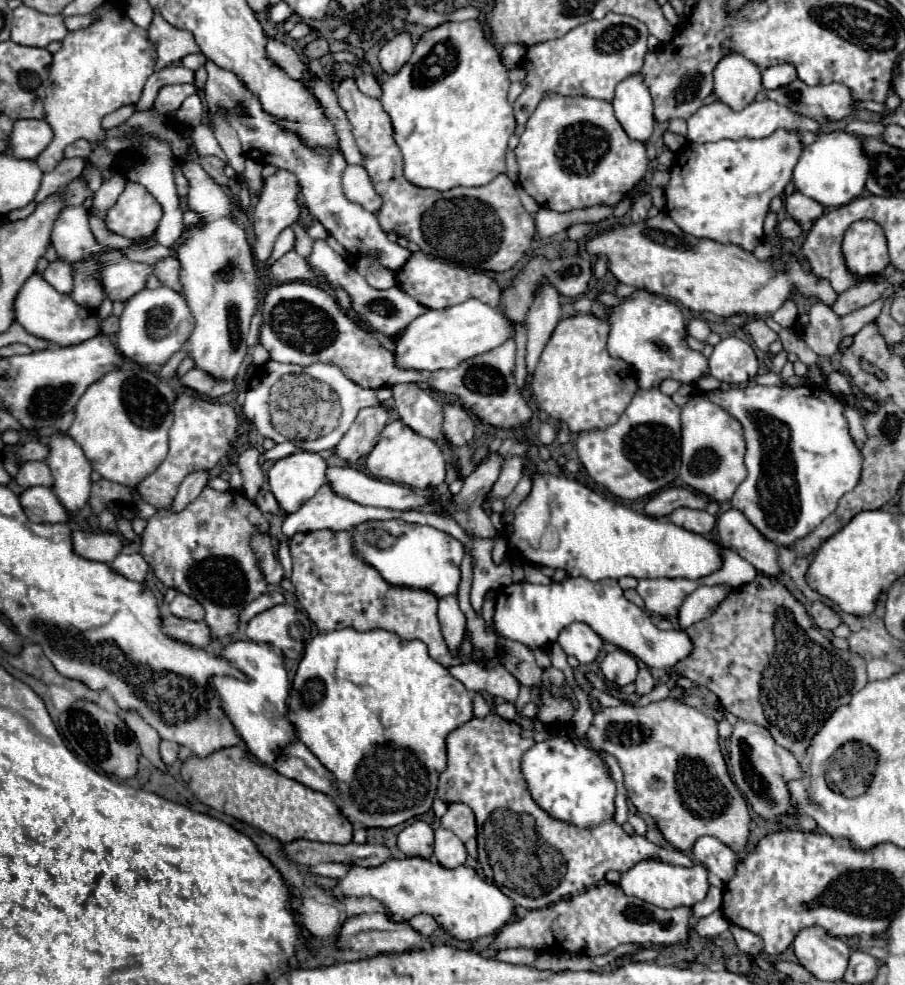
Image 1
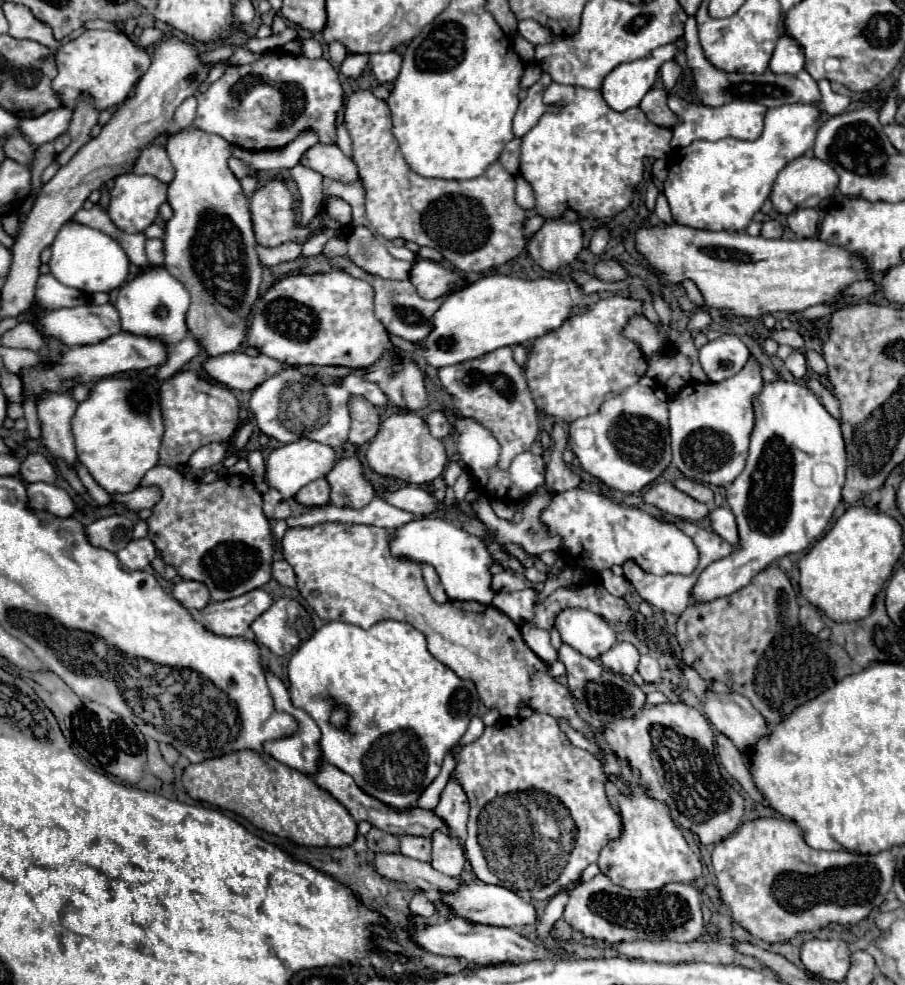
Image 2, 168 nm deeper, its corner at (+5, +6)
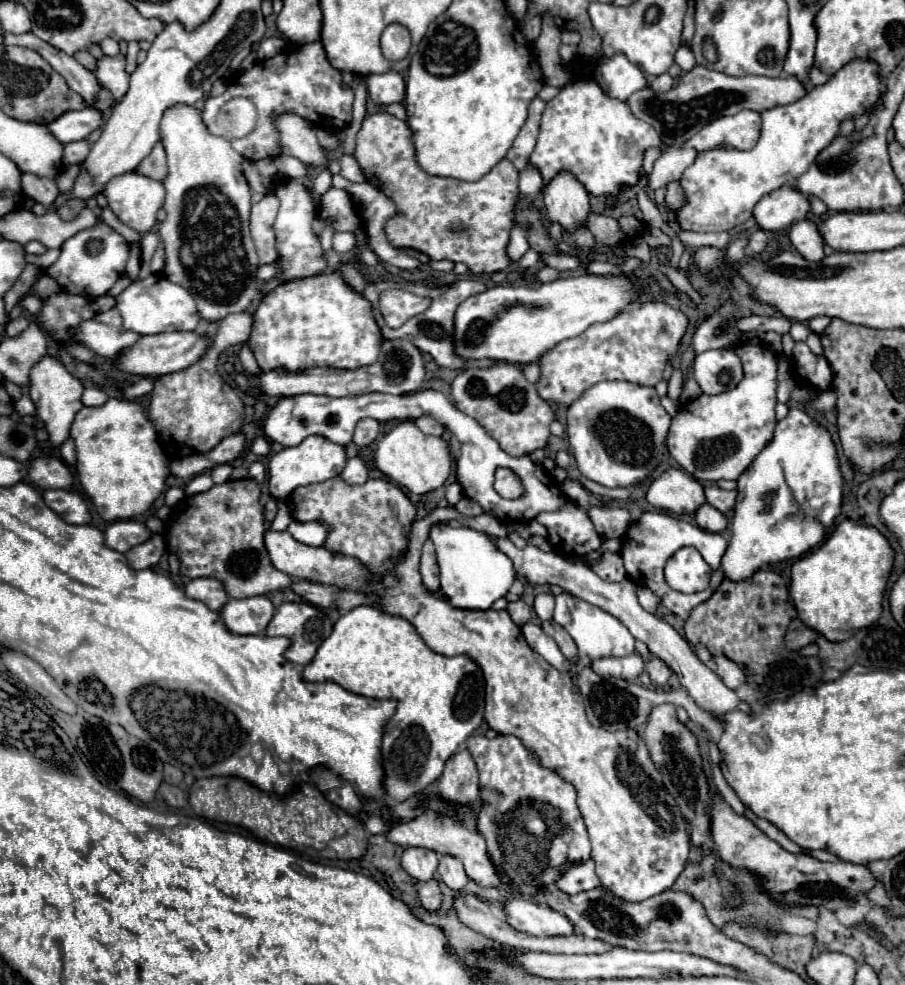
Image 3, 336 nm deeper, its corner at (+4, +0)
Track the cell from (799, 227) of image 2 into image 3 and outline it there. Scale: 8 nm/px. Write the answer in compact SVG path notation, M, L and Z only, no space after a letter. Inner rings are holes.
M813 220L795 222L789 228L789 238L791 238L791 244L799 250L799 254L803 254L803 258L815 262L825 256L823 238L821 238L817 224Z

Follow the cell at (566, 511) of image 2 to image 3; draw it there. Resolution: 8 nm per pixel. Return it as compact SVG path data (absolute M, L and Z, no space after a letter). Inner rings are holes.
M679 548L665 566L665 580L673 590L691 594L707 588L711 568L695 548Z

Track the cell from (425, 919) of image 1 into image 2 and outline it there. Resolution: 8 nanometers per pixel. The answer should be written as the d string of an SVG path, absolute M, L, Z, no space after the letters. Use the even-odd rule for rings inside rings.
M416 892L414 898L412 898L412 902L410 902L410 912L412 912L414 916L430 918L430 916L436 914L436 908L434 908L434 904L426 898L424 892Z

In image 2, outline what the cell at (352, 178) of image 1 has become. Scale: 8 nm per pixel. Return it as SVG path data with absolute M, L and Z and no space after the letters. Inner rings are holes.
M314 144L310 146L300 164L320 172L326 178L340 180L340 182L354 182L358 178L358 168L352 158L344 156L336 144Z

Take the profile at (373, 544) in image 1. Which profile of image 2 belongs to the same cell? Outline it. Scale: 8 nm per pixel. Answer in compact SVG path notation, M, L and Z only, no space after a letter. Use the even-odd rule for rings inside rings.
M442 518L412 520L398 528L398 534L390 542L390 552L398 558L408 558L418 564L432 564L450 600L476 600L480 604L490 604L494 598L490 572L494 560L486 542L468 534L452 522L446 522Z

